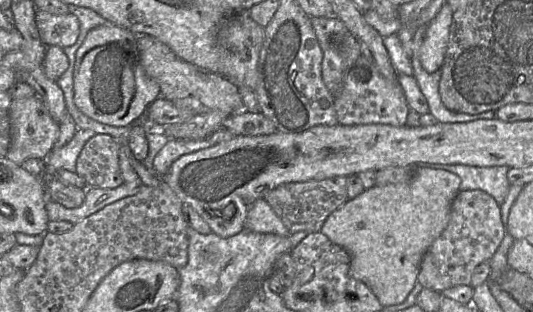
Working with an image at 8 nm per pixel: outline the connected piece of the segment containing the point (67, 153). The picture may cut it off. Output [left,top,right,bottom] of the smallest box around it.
[44,129,96,201]

